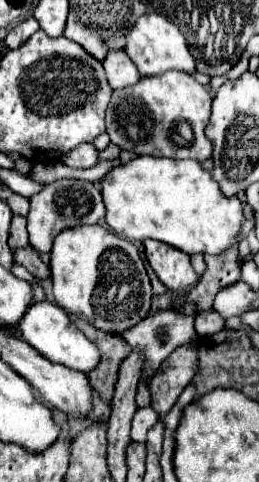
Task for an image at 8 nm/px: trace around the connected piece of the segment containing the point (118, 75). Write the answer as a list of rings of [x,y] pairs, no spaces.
[[[115,50],[115,52],[107,54],[103,68],[107,72],[107,80],[113,90],[129,88],[141,80],[137,66],[131,62],[131,58],[123,50]]]

